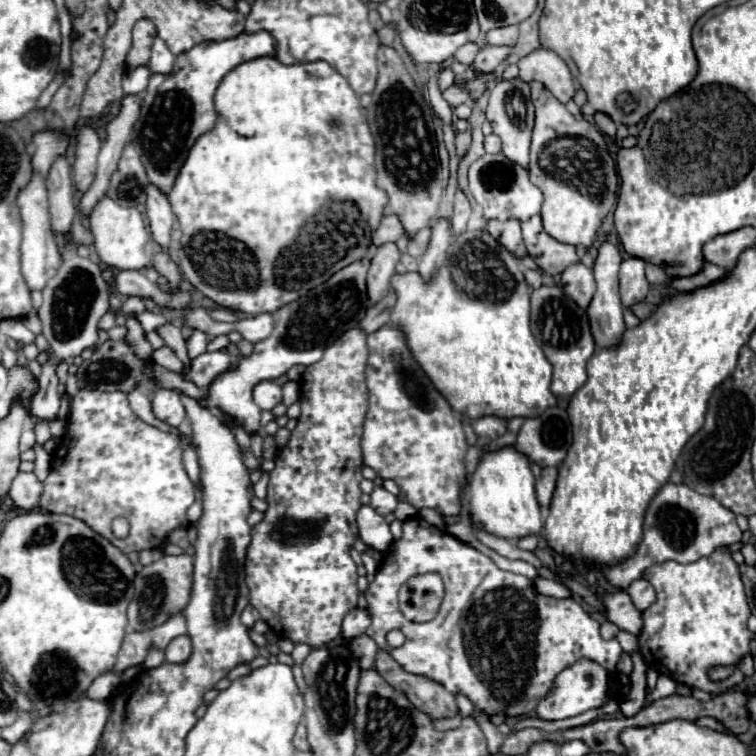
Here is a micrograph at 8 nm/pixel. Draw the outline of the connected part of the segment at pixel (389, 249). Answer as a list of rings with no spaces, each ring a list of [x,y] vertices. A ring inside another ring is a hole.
[[[385,243],[377,249],[375,257],[371,259],[367,279],[369,279],[369,299],[373,299],[373,305],[387,295],[389,279],[395,273],[399,257],[401,257],[399,247],[395,243]]]

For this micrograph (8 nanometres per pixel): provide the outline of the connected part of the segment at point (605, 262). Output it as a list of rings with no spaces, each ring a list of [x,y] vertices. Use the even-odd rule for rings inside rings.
[[[611,241],[601,243],[595,265],[593,265],[597,291],[587,307],[587,315],[589,315],[591,327],[593,327],[593,337],[597,339],[597,347],[615,347],[621,339],[621,331],[625,331],[623,307],[621,307],[621,299],[619,299],[619,265],[621,265],[621,261],[623,261],[623,257],[621,257],[621,251],[617,245],[613,245]]]

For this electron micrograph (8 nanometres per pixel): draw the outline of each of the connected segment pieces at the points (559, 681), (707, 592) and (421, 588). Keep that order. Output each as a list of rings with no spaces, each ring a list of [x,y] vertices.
[[[585,657],[577,659],[573,665],[565,667],[555,677],[553,687],[549,689],[545,699],[541,699],[541,703],[537,705],[537,715],[539,715],[539,719],[555,721],[555,719],[575,717],[593,707],[601,707],[603,701],[607,697],[611,697],[611,685],[613,685],[613,675],[603,665],[599,665],[597,661],[585,659]]]
[[[717,549],[713,555],[687,565],[665,561],[643,571],[643,579],[657,591],[657,601],[643,611],[639,651],[645,663],[657,673],[715,695],[739,685],[743,673],[737,669],[723,681],[709,679],[709,667],[733,665],[741,655],[749,653],[749,641],[753,639],[753,633],[747,629],[751,611],[731,553]]]
[[[425,573],[411,577],[399,591],[400,610],[415,623],[431,621],[443,601],[445,587],[439,573]]]

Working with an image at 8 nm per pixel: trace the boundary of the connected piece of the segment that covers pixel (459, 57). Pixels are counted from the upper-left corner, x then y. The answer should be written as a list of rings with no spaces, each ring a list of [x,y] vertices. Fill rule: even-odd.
[[[467,43],[465,47],[461,47],[455,55],[453,55],[453,61],[457,61],[457,63],[465,63],[465,65],[471,65],[473,63],[473,59],[475,59],[475,55],[477,55],[477,45],[475,43]]]

